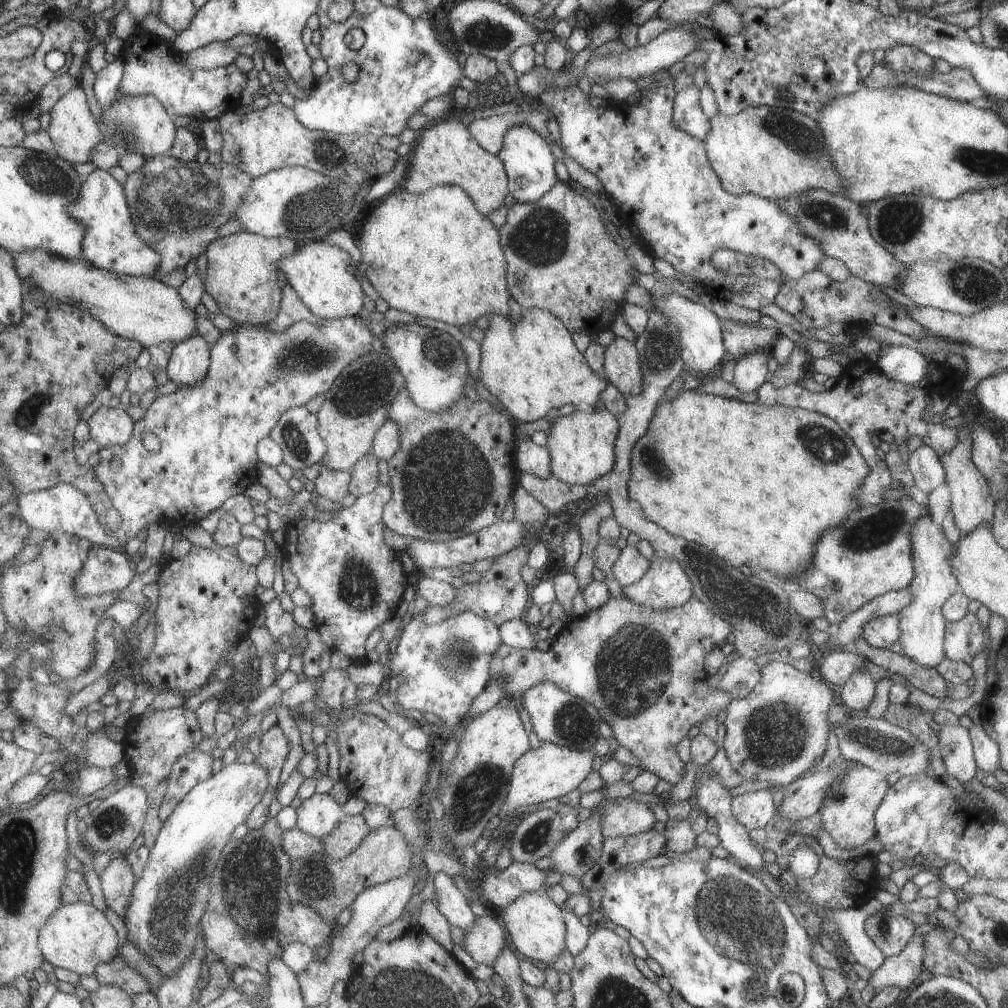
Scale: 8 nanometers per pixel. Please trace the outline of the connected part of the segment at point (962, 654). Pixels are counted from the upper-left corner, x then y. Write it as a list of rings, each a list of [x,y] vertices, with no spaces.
[[[967,613],[955,622],[947,622],[943,646],[946,657],[969,666],[979,652],[987,653],[988,634],[975,613]]]

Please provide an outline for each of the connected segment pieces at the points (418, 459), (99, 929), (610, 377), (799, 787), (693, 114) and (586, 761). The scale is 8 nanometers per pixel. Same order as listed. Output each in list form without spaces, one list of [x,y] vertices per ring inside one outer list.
[[[403,388],[398,390],[397,397],[394,398],[393,406],[389,410],[388,420],[393,421],[398,428],[399,444],[397,450],[386,460],[388,466],[388,478],[392,496],[386,502],[382,510],[382,521],[385,526],[399,536],[407,536],[411,539],[419,539],[422,541],[443,542],[451,539],[462,537],[467,533],[481,530],[483,527],[488,527],[497,521],[502,520],[502,510],[506,500],[511,494],[513,482],[519,478],[519,470],[517,470],[517,452],[515,448],[515,433],[514,428],[507,418],[507,415],[498,407],[494,407],[485,400],[478,398],[479,401],[474,403],[474,400],[463,395],[454,409],[445,409],[444,411],[426,411],[418,407],[410,398],[408,390]]]
[[[69,903],[59,907],[40,932],[40,947],[54,967],[71,970],[79,976],[93,974],[99,964],[113,962],[120,954],[121,940],[116,925],[91,903]]]
[[[614,337],[604,348],[601,369],[604,378],[624,397],[641,393],[642,373],[638,351],[631,341]]]
[[[839,756],[827,768],[796,778],[789,785],[783,786],[781,790],[784,795],[774,810],[775,814],[792,821],[815,814],[822,804],[826,788],[856,764]]]
[[[690,84],[674,96],[673,123],[692,137],[704,139],[710,129],[710,122],[699,107],[699,89]]]
[[[551,743],[541,744],[538,748],[523,753],[514,762],[504,810],[514,812],[517,808],[533,806],[537,802],[561,798],[567,792],[575,790],[592,771],[593,756],[594,752],[591,751],[568,749]]]

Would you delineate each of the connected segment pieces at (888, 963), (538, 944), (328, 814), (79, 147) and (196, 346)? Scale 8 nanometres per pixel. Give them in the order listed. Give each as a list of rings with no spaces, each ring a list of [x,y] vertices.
[[[913,935],[896,955],[884,958],[881,966],[871,973],[867,986],[873,988],[874,994],[885,987],[906,991],[918,981],[924,952],[923,936]]]
[[[524,892],[501,909],[501,920],[506,926],[510,945],[519,954],[537,962],[551,962],[565,950],[566,923],[561,908],[555,906],[545,892]]]
[[[313,793],[297,808],[295,828],[319,838],[330,833],[341,820],[341,806],[328,793]]]
[[[81,84],[74,85],[56,102],[51,108],[50,116],[48,132],[54,142],[54,153],[73,164],[90,161],[91,153],[94,152],[95,146],[104,140],[104,134],[89,108],[89,98]]]
[[[193,335],[173,345],[167,359],[166,376],[177,386],[201,382],[210,366],[210,344]]]

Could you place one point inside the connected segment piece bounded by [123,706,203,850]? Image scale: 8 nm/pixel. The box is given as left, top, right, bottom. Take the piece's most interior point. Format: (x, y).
(154, 742)

